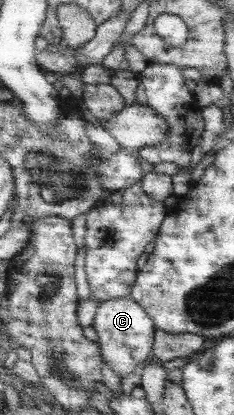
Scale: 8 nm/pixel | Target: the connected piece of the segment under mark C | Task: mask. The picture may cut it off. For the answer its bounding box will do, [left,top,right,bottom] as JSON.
[90,297,154,377]

